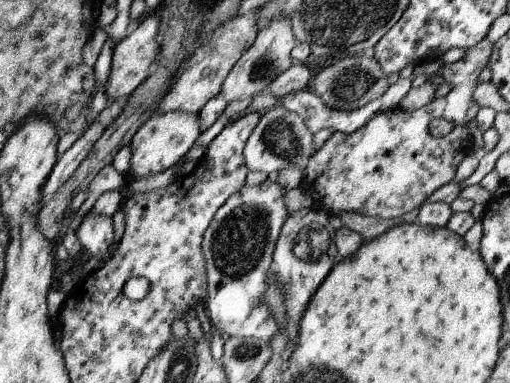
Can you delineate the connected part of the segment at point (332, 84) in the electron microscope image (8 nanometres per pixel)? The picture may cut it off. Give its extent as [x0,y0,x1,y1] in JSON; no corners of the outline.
[310,52,389,110]

